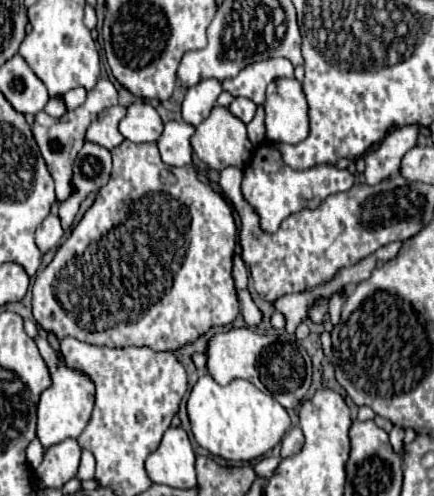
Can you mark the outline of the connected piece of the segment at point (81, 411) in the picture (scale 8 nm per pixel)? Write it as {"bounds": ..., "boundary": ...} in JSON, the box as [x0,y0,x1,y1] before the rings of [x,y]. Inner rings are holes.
{"bounds":[36,332,95,448],"boundary":[[[44,332],[36,338],[36,346],[38,346],[40,356],[50,372],[50,378],[52,378],[50,388],[46,388],[40,394],[40,402],[38,402],[38,440],[42,442],[44,448],[48,448],[48,446],[54,446],[66,438],[80,436],[80,432],[84,430],[84,426],[90,420],[90,412],[92,412],[95,401],[95,386],[88,374],[70,368],[60,358],[60,354],[50,346]]]}

